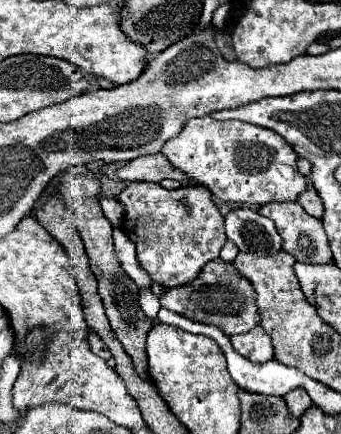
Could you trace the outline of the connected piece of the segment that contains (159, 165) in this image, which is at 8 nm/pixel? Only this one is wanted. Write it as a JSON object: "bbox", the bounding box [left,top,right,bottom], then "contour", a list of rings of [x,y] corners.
{"bbox":[120,155,196,185],"contour":[[[146,155],[146,157],[138,157],[130,163],[126,163],[120,169],[120,177],[126,181],[162,181],[162,179],[176,179],[180,183],[188,183],[188,185],[196,185],[190,177],[182,175],[182,171],[178,171],[176,167],[172,167],[172,163],[162,155]]]}

